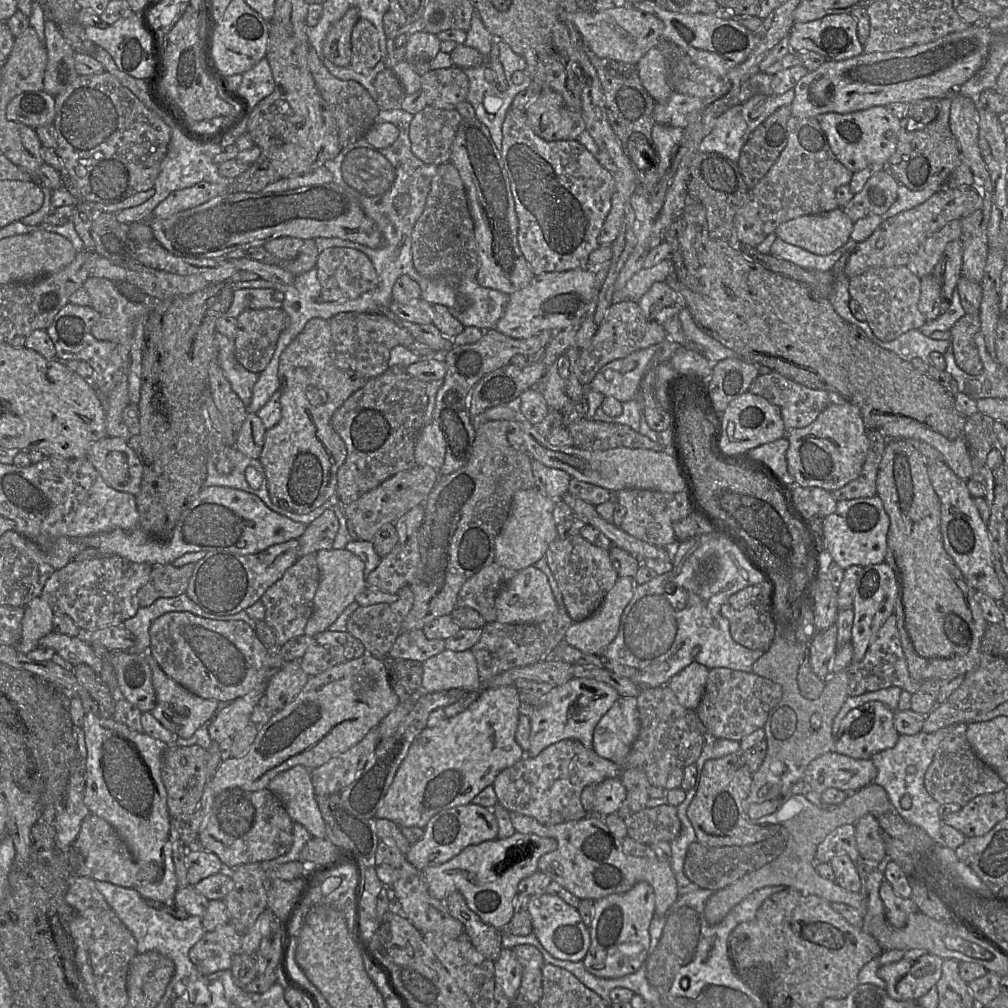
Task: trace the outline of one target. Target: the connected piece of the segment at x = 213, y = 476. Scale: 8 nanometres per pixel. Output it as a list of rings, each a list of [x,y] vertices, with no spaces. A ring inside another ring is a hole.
[[[234,446],[225,447],[224,452],[233,463],[231,472],[227,475],[219,474],[216,470],[213,458],[209,458],[207,461],[207,476],[204,481],[205,487],[231,487],[252,493],[258,496],[272,511],[305,525],[309,525],[326,509],[332,508],[335,504],[339,503],[339,499],[337,495],[335,495],[309,513],[297,514],[285,510],[272,502],[268,494],[265,470],[259,459],[253,459],[246,456]]]

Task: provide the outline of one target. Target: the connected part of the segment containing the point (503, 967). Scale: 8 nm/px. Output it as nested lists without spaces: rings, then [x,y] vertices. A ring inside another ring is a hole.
[[[503,948],[495,960],[495,981],[500,985],[506,997],[512,1002],[521,985],[522,967],[512,949]]]

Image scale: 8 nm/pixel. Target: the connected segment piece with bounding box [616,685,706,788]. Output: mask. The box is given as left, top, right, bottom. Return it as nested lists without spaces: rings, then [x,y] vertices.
[[[668,685],[641,689],[636,698],[640,731],[624,761],[616,764],[622,770],[642,770],[651,786],[665,788],[672,769],[696,764],[705,743],[705,727],[696,710],[682,706]]]

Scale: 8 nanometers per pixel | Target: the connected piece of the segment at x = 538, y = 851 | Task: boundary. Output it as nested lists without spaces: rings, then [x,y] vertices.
[[[516,831],[504,839],[496,838],[469,845],[449,861],[420,872],[423,872],[428,892],[433,898],[444,901],[452,892],[458,891],[483,922],[501,929],[513,916],[519,883],[538,870],[541,856],[556,848],[557,841],[554,838]]]

